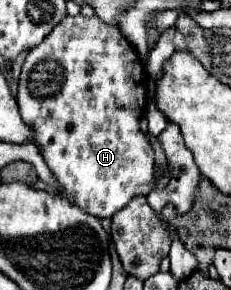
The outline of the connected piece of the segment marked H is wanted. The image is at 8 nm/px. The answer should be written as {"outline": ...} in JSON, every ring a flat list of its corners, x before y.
{"outline":[[66,16,40,46,28,52,16,100,22,120,30,124,40,154,60,186,62,198,84,212,96,218,110,218,114,212,126,208,134,196,146,196,156,188,154,148,150,144,150,134,140,128,148,108,146,72,138,52,118,28,104,24,98,16]]}

